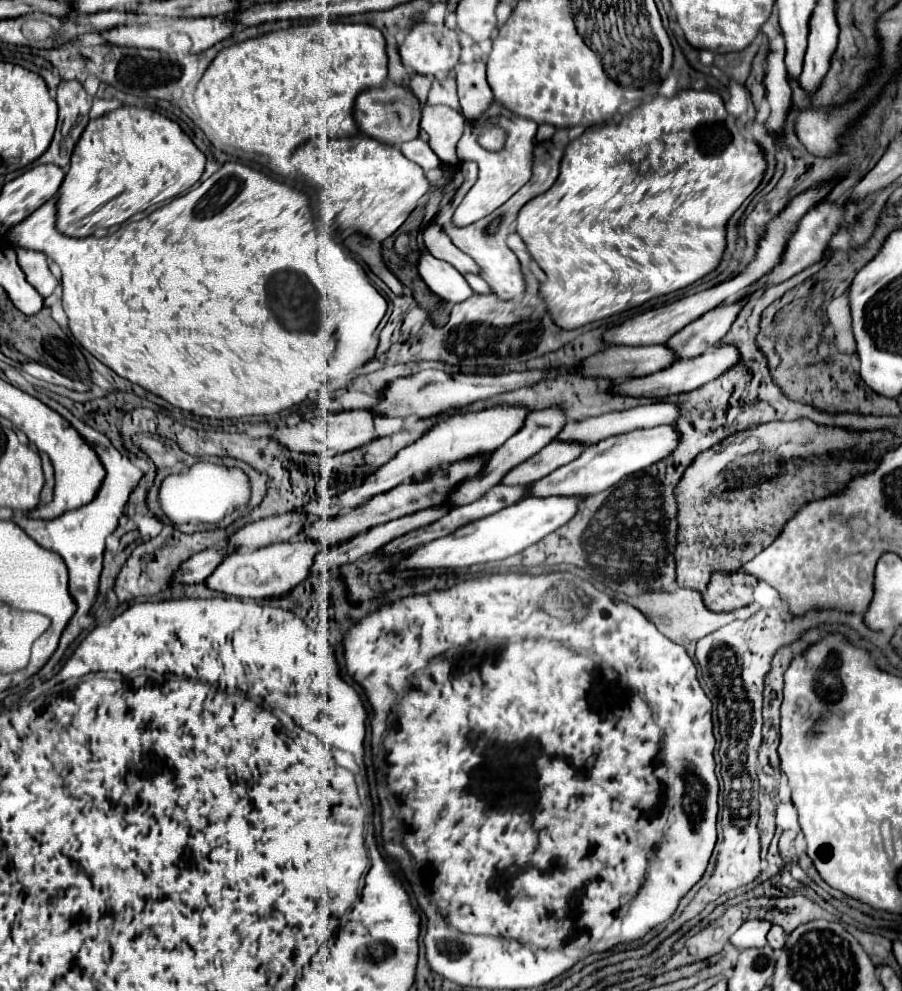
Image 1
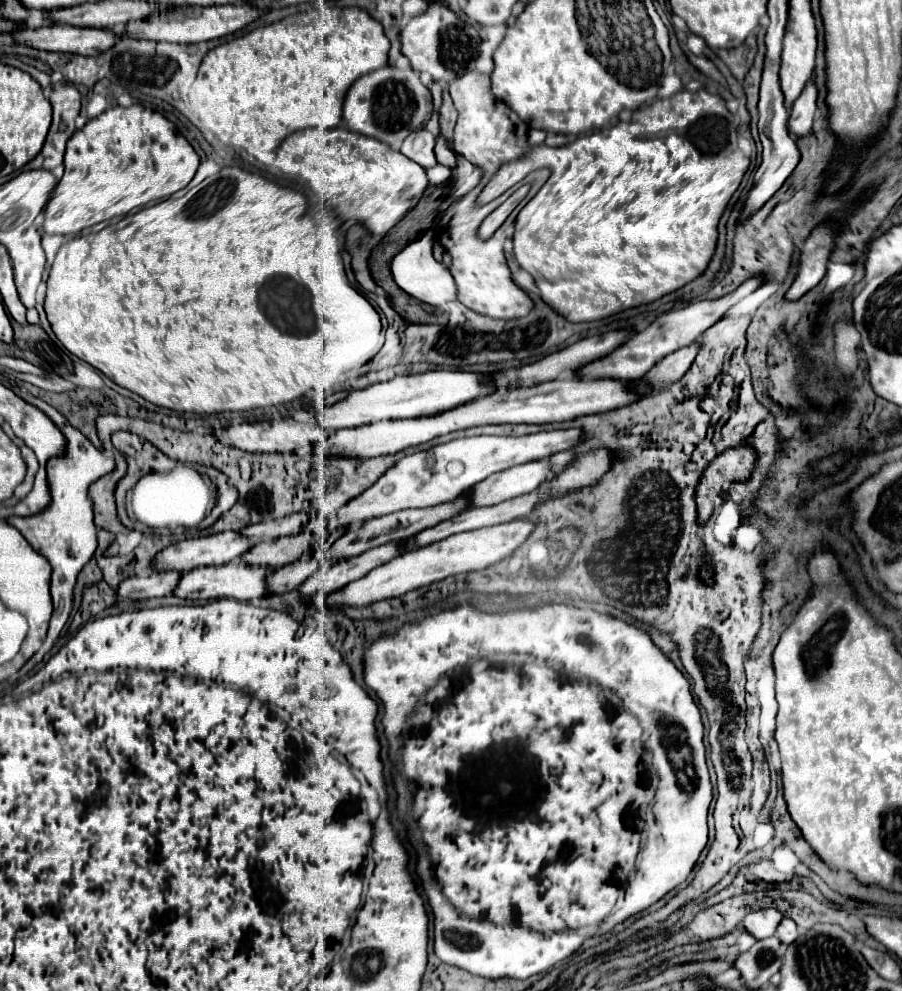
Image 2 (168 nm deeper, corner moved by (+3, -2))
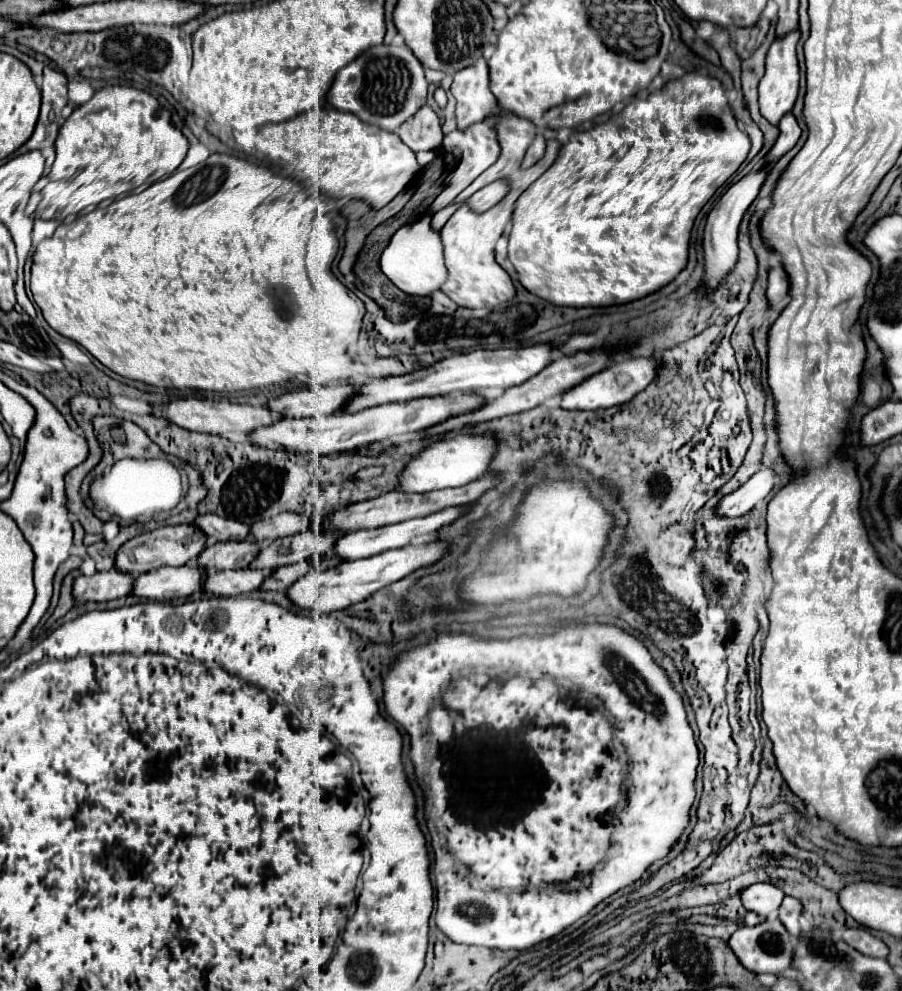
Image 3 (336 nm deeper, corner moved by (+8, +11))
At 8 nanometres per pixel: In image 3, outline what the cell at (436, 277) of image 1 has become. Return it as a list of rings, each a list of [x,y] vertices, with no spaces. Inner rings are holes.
[[[426,213],[414,223],[408,223],[400,227],[394,237],[390,239],[388,247],[384,249],[379,260],[382,273],[404,293],[408,295],[430,295],[432,291],[438,291],[442,283],[446,281],[446,267],[444,267],[444,253],[442,253],[442,241],[440,233],[432,229],[430,225],[432,213]]]

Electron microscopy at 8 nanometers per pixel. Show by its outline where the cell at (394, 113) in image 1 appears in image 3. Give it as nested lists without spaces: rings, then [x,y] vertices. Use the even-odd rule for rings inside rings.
[[[378,45],[338,71],[328,99],[336,109],[352,111],[364,123],[386,131],[396,131],[426,103],[426,95],[428,83],[424,79],[422,63],[416,59],[416,55],[408,47]]]

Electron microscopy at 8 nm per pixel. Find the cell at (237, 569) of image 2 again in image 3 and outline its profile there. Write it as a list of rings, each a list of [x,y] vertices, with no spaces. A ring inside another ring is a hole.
[[[196,565],[160,567],[158,571],[138,575],[130,595],[150,601],[176,601],[196,593],[202,585],[202,577],[204,571]]]

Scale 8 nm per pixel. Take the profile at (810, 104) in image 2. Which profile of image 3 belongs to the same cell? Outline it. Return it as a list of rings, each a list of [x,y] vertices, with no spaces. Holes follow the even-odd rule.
[[[788,113],[782,121],[780,121],[780,135],[778,135],[778,139],[776,139],[776,143],[774,143],[774,147],[766,153],[766,157],[764,157],[764,165],[772,165],[774,161],[778,161],[784,153],[788,153],[794,145],[796,145],[796,141],[800,139],[800,127],[798,127],[798,123],[796,123],[796,119],[794,119],[794,115],[792,113]]]

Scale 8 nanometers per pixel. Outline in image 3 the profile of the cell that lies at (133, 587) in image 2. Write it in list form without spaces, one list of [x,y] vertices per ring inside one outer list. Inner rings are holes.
[[[116,569],[102,571],[92,577],[78,575],[72,585],[72,599],[84,601],[84,603],[86,601],[94,601],[94,603],[112,601],[112,599],[128,595],[132,589],[132,581],[134,581],[132,575],[128,573],[124,575]]]

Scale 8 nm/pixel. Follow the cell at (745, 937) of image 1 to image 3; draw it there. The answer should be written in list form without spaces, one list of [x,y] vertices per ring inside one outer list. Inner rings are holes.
[[[754,883],[746,887],[746,891],[742,891],[740,897],[746,911],[756,911],[758,915],[770,915],[778,911],[784,893],[772,883]]]

